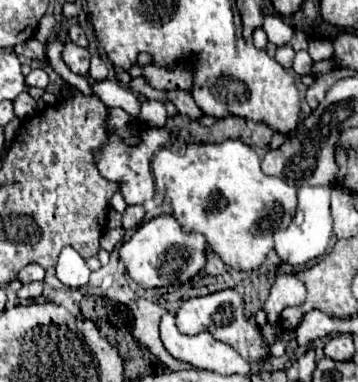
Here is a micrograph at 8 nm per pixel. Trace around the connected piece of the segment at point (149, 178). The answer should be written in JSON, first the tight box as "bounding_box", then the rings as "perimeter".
{"bounding_box":[94,128,176,204],"perimeter":[[[142,128],[142,142],[138,146],[126,146],[120,138],[110,134],[108,144],[94,152],[98,170],[104,178],[120,184],[120,192],[124,194],[126,204],[144,204],[154,196],[154,176],[150,170],[150,160],[160,146],[174,142],[174,138],[176,136],[172,132],[166,132],[164,128]]]}

